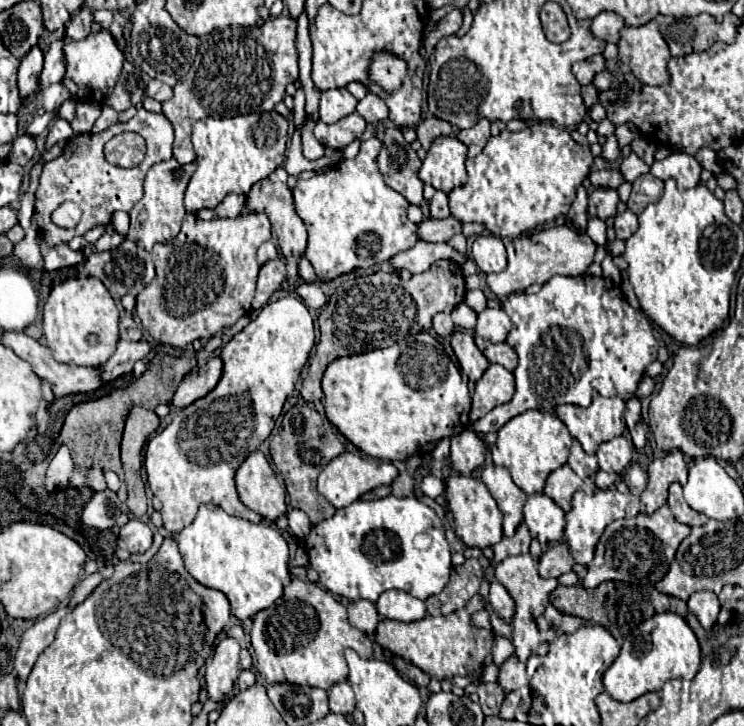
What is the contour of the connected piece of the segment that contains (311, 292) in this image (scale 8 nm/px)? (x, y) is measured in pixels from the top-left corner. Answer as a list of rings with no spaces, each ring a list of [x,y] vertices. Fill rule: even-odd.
[[[303,283],[303,285],[297,287],[297,293],[301,295],[301,299],[303,299],[311,309],[321,309],[321,307],[327,303],[325,293],[323,293],[323,289],[321,289],[319,285],[307,285],[307,283]]]

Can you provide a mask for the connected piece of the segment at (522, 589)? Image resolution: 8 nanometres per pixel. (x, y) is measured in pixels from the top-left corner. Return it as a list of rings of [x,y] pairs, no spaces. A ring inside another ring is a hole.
[[[527,553],[527,555],[517,555],[517,557],[507,557],[503,563],[499,563],[495,567],[495,577],[501,585],[505,585],[505,589],[509,591],[509,595],[515,599],[515,617],[513,617],[513,645],[515,645],[515,655],[519,657],[519,661],[527,661],[527,657],[535,652],[538,646],[543,643],[553,643],[557,639],[557,631],[553,627],[549,627],[545,634],[537,629],[535,619],[539,615],[543,615],[545,605],[549,603],[549,593],[559,585],[557,579],[541,579],[537,575],[537,563],[535,559]]]

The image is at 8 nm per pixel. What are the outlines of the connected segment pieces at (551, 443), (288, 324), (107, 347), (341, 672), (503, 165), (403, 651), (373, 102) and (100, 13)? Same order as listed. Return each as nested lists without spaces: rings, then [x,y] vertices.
[[[525,411],[499,429],[491,455],[497,465],[503,465],[511,471],[511,477],[519,489],[523,489],[527,495],[533,495],[543,493],[549,473],[567,463],[571,441],[573,439],[559,417],[543,411]]]
[[[289,295],[267,303],[259,315],[221,349],[223,377],[217,387],[179,411],[161,435],[157,433],[149,441],[145,449],[149,489],[163,503],[163,527],[169,533],[177,535],[191,525],[201,503],[215,503],[233,517],[261,523],[263,517],[241,503],[233,477],[243,459],[271,435],[275,419],[295,389],[313,343],[313,317],[301,299]]]
[[[77,277],[55,285],[43,309],[43,335],[59,363],[103,365],[119,341],[119,311],[99,279]]]
[[[291,579],[283,597],[253,617],[251,645],[257,655],[257,671],[269,683],[287,681],[301,687],[321,689],[329,689],[347,679],[347,663],[343,657],[347,647],[351,647],[361,659],[373,655],[371,639],[363,631],[351,627],[347,621],[347,609],[335,601],[327,589],[301,579]]]
[[[533,125],[517,133],[503,131],[501,135],[491,137],[485,149],[475,159],[467,159],[465,165],[467,183],[449,193],[451,215],[461,223],[481,223],[497,237],[519,237],[525,231],[567,215],[571,203],[575,201],[577,187],[593,167],[593,155],[589,147],[575,143],[563,127]]]
[[[465,607],[459,611],[453,611],[449,615],[439,615],[439,617],[427,615],[419,621],[411,621],[411,623],[383,619],[375,631],[375,641],[383,649],[417,665],[421,671],[429,673],[431,677],[437,677],[439,681],[453,679],[455,675],[473,673],[475,667],[481,665],[485,661],[485,657],[491,653],[493,639],[495,639],[493,631],[471,627]]]
[[[367,93],[365,99],[357,103],[357,113],[367,121],[367,123],[379,123],[389,117],[389,109],[383,99],[379,99],[373,93]]]
[[[107,9],[93,11],[93,23],[99,23],[103,29],[111,25],[111,19],[113,19],[113,11],[107,11]]]

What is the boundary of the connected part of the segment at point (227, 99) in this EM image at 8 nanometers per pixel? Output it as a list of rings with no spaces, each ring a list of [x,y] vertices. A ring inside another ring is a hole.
[[[279,15],[275,19],[267,19],[261,27],[241,27],[241,31],[225,29],[201,39],[191,71],[173,87],[173,97],[163,103],[163,115],[175,129],[173,157],[179,163],[195,161],[191,127],[197,119],[209,117],[217,111],[225,111],[225,117],[261,113],[263,109],[271,111],[275,103],[283,99],[285,85],[299,77],[295,29],[297,23],[293,17]]]

